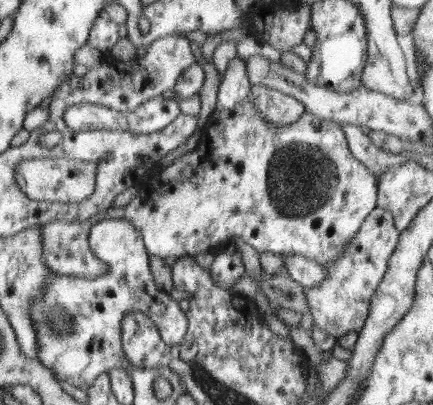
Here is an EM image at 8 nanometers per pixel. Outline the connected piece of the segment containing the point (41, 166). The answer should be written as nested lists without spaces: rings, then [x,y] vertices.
[[[40,158],[20,162],[16,166],[16,183],[28,198],[42,202],[74,202],[78,204],[94,194],[94,166],[74,158]]]

